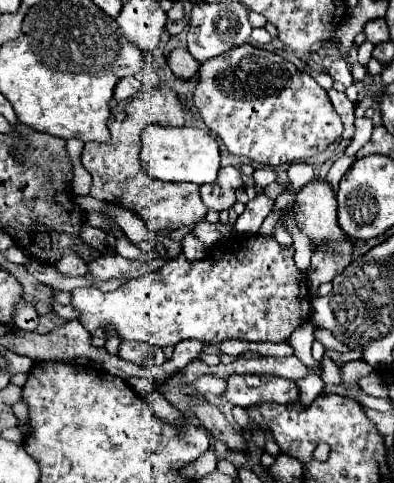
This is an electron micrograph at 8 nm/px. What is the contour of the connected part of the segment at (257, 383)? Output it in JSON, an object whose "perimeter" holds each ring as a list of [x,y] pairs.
{"perimeter":[[[233,373],[227,379],[227,391],[223,397],[233,405],[247,407],[265,401],[273,403],[291,403],[299,401],[299,389],[295,381],[267,375],[267,373]]]}

